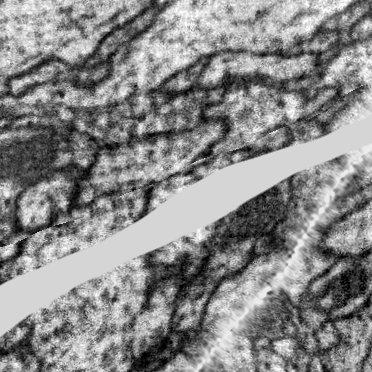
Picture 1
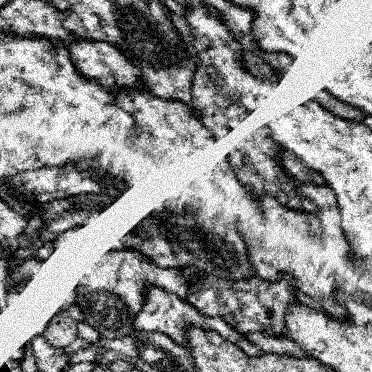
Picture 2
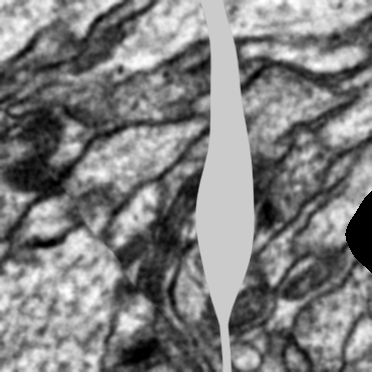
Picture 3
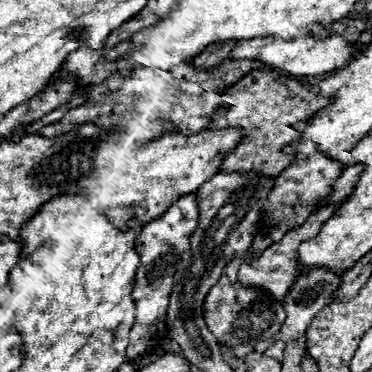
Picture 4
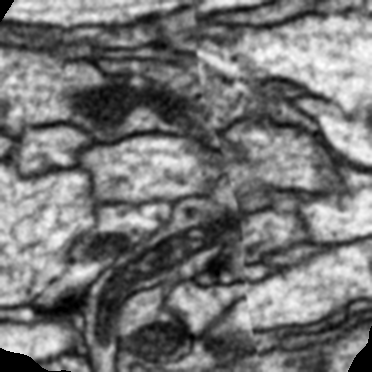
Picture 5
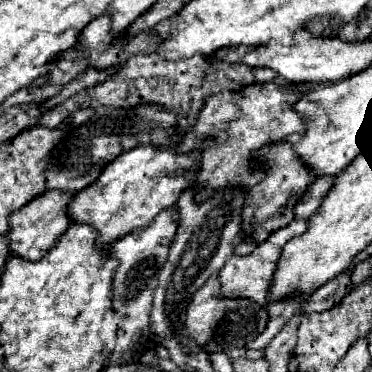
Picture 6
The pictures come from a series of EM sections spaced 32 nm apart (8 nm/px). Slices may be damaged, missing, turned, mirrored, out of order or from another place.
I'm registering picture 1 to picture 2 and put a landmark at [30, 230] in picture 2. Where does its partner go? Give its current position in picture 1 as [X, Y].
[190, 353]

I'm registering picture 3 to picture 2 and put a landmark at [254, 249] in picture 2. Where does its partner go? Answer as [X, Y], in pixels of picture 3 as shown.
[261, 147]

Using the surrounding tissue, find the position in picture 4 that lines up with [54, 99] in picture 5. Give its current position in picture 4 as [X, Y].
[25, 187]

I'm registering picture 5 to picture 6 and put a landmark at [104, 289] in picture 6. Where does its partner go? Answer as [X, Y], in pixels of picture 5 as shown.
[64, 238]

